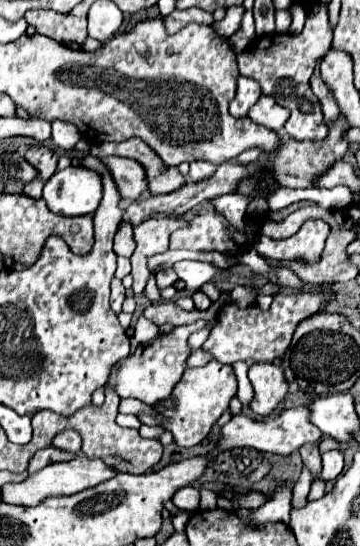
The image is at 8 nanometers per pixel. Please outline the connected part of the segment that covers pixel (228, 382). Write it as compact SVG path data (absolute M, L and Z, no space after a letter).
M210 360L202 368L188 368L186 370L186 374L182 376L182 382L178 382L178 386L172 392L172 396L176 396L176 402L178 402L178 406L174 410L166 410L166 408L156 404L156 408L168 420L156 420L156 418L150 418L146 414L140 414L138 418L142 420L142 424L164 426L166 430L170 430L174 434L174 442L180 446L194 446L208 436L214 422L230 408L230 400L236 396L236 388L238 388L238 382L234 376L234 368L230 364L220 364L218 360Z

